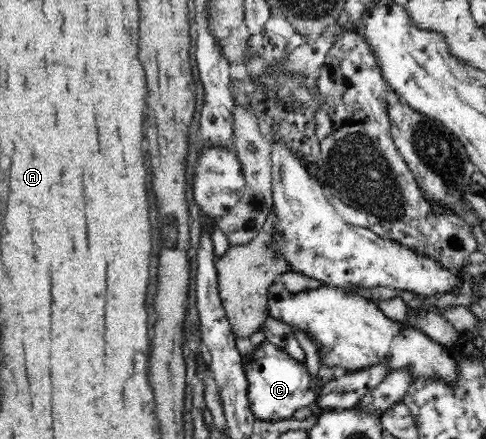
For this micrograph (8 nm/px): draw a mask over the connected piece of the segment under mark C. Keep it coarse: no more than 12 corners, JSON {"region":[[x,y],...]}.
{"region":[[268,341],[243,365],[257,420],[316,403],[305,362]]}

